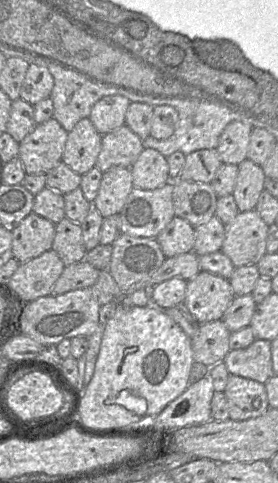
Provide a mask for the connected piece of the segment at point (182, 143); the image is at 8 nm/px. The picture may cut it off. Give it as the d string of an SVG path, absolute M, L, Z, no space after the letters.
M168 99L168 103L166 104L167 106L173 107L178 114L178 123L174 133L164 140L155 139L150 135L142 140L144 148L153 148L165 157L168 157L176 151L181 151L187 155L201 149L216 150L225 127L233 121L242 122L242 117L238 113L235 113L235 111L205 99Z

